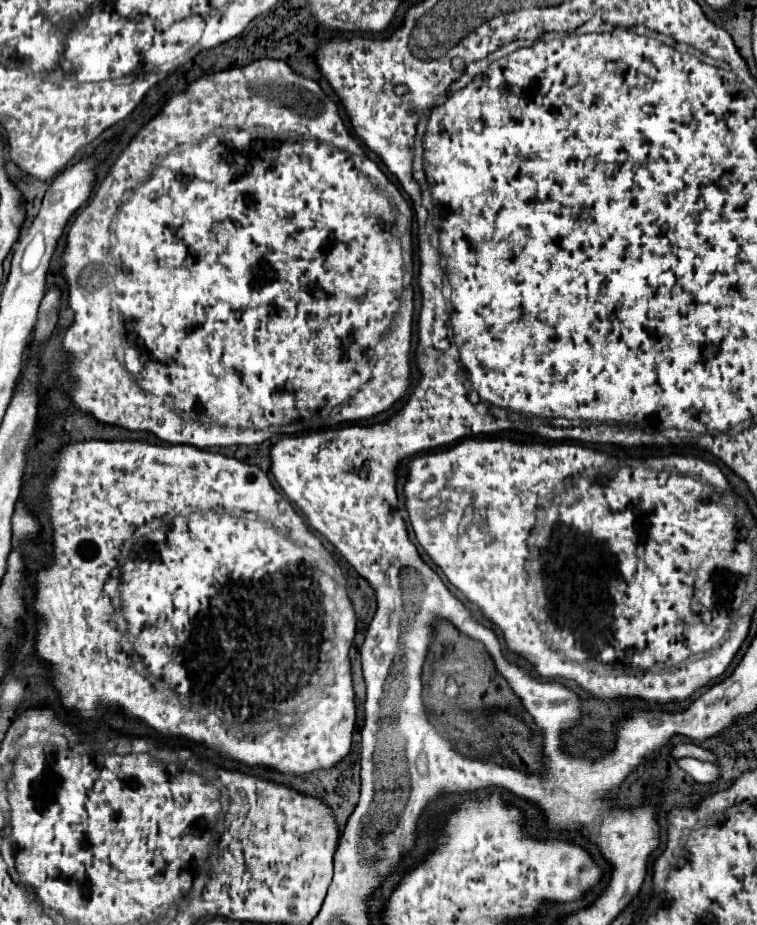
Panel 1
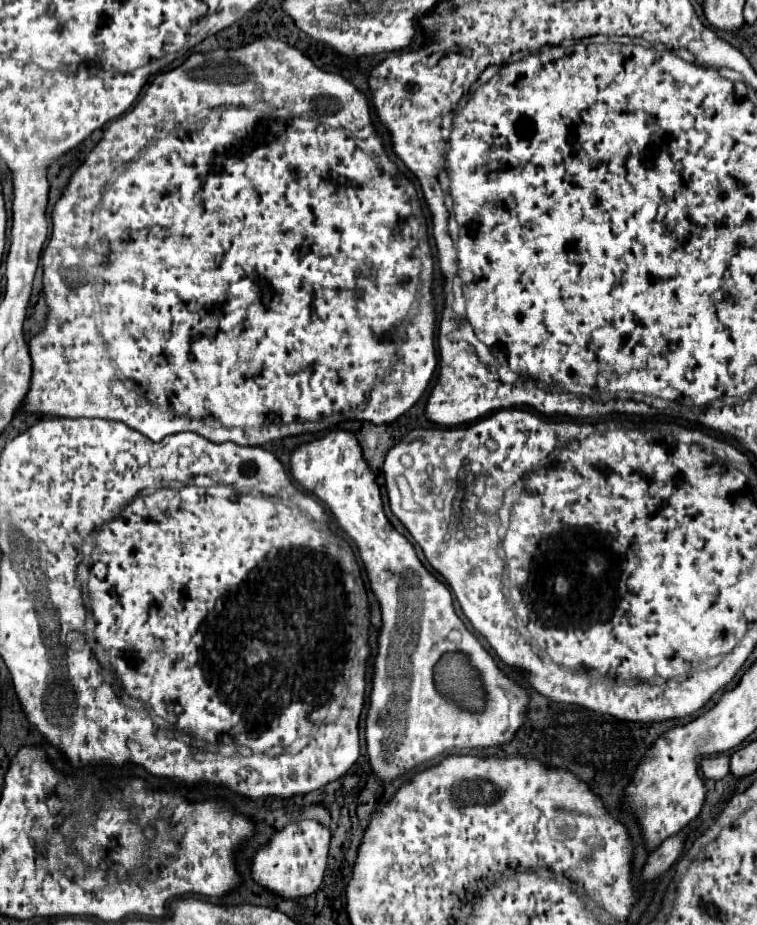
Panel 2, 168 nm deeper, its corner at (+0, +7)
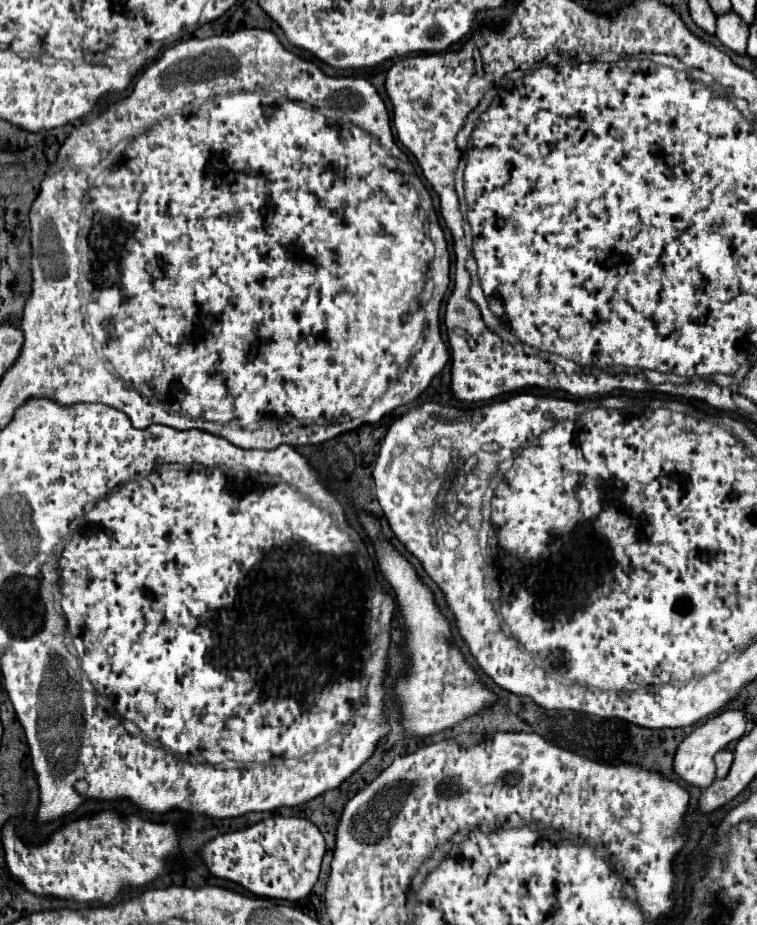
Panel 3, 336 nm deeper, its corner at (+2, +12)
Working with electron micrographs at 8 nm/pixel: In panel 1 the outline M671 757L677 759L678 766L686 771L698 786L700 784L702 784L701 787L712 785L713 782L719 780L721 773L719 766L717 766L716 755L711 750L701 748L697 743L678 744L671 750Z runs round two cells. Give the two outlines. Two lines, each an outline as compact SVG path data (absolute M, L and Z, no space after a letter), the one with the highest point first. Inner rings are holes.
M681 743L671 750L671 757L680 759L683 757L693 757L702 761L717 763L717 757L711 750L701 748L697 743Z
M683 757L677 759L678 766L686 771L695 780L696 785L701 787L712 785L719 780L720 770L717 763L702 761L693 757Z

